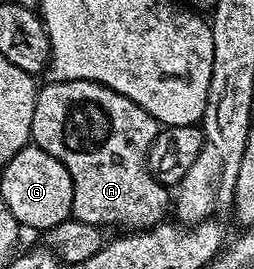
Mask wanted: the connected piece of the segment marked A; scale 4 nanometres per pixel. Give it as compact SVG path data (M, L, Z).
M52 80L38 90L33 107L31 141L53 155L69 171L73 179L71 217L81 223L100 227L120 225L123 231L142 231L160 224L169 213L169 189L147 168L147 156L161 128L133 99L105 87L99 81Z

